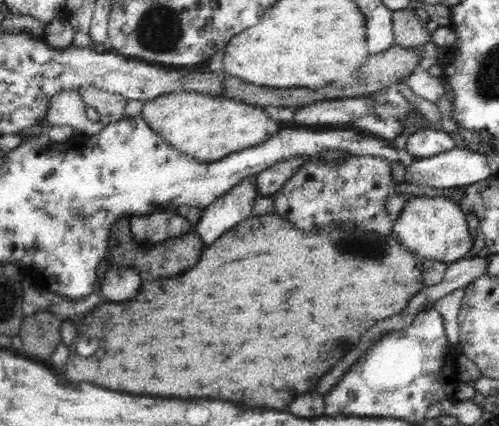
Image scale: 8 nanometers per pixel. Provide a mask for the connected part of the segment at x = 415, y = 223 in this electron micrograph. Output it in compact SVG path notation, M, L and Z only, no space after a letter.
M412 197L401 209L394 224L400 243L422 259L454 263L468 257L474 238L466 222L466 215L455 201L444 197Z

